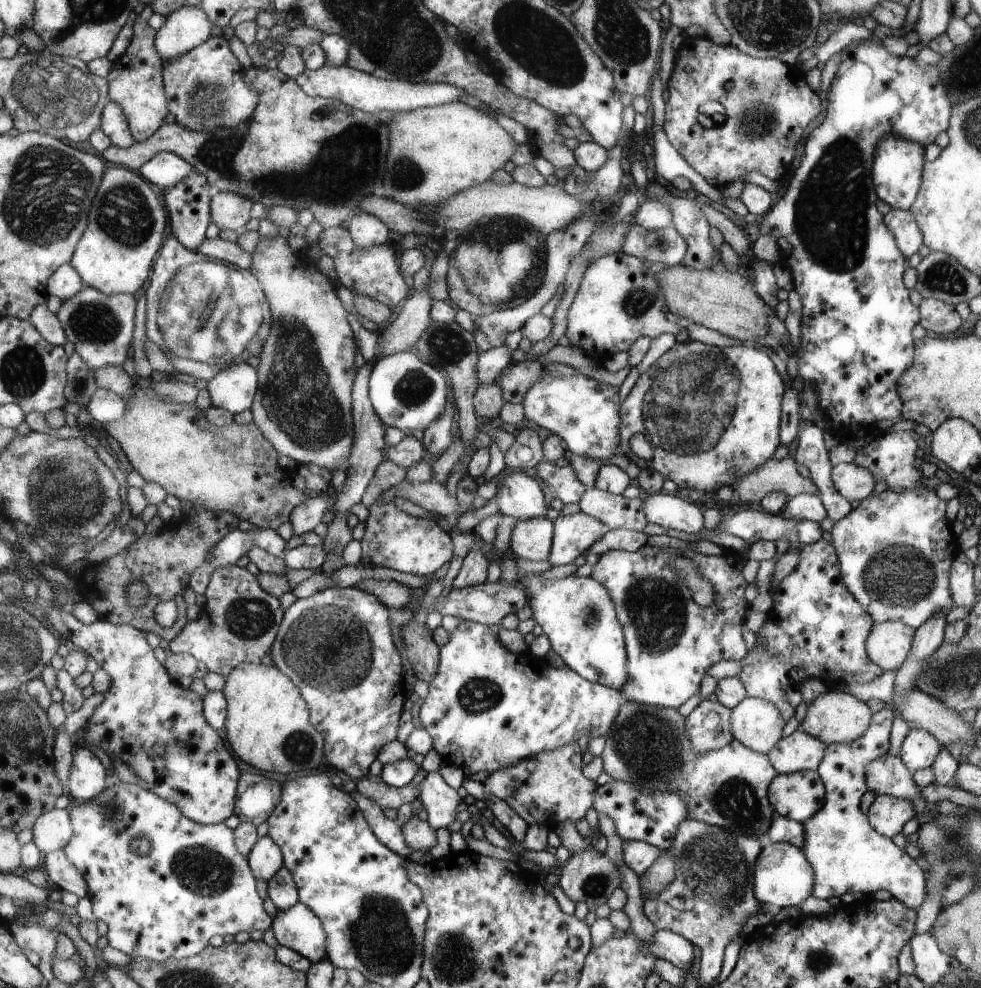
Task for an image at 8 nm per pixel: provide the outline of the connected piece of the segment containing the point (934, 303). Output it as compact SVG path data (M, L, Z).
M923 298L920 302L920 326L927 332L935 334L950 334L956 332L963 319L958 315L955 307L944 301Z

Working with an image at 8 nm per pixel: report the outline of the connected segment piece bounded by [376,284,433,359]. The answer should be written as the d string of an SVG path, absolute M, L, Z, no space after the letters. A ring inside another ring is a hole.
M426 284L424 290L416 291L404 302L398 318L378 333L376 359L414 350L422 332L432 321L432 301L428 295L428 284Z

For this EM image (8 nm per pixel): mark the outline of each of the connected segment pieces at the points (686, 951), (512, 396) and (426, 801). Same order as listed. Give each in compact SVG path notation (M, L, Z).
M658 929L652 943L642 942L657 959L668 961L683 971L688 971L693 964L694 945L679 934Z
M512 362L502 370L502 374L493 383L502 389L506 403L522 405L527 397L527 390L536 384L542 370L544 368L540 362Z
M430 771L421 781L418 800L427 810L427 822L434 831L456 820L459 806L463 804L457 790L450 787L438 771Z

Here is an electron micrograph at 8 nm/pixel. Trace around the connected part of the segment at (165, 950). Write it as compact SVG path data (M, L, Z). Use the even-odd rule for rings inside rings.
M125 778L118 786L108 787L91 801L72 802L68 808L71 823L73 826L72 838L68 844L63 848L66 856L72 861L72 864L78 868L83 874L84 880L87 884L87 897L92 903L93 913L96 916L96 921L103 920L108 925L108 944L128 956L135 959L146 959L152 962L163 963L171 959L183 959L196 956L202 952L203 948L208 946L208 940L214 934L220 936L236 936L238 932L246 931L248 933L252 930L260 930L266 932L270 928L270 916L264 910L262 898L258 896L256 884L254 884L254 872L250 872L250 863L247 855L243 855L238 847L235 845L234 830L226 827L224 822L215 825L204 825L189 819L187 815L179 809L174 803L168 802L152 791L148 790L139 782ZM147 838L150 841L149 851L144 856L138 856L136 852L132 852L131 842L134 839Z

